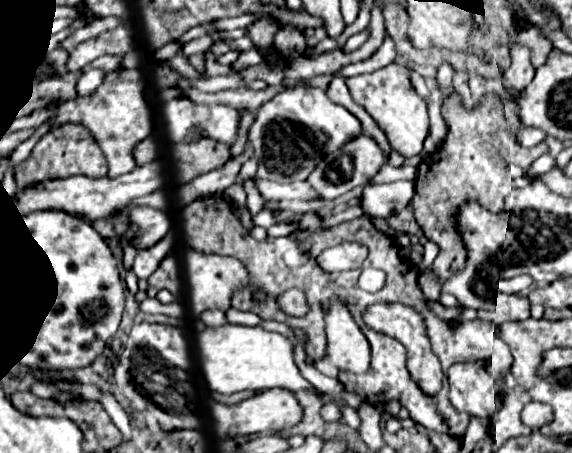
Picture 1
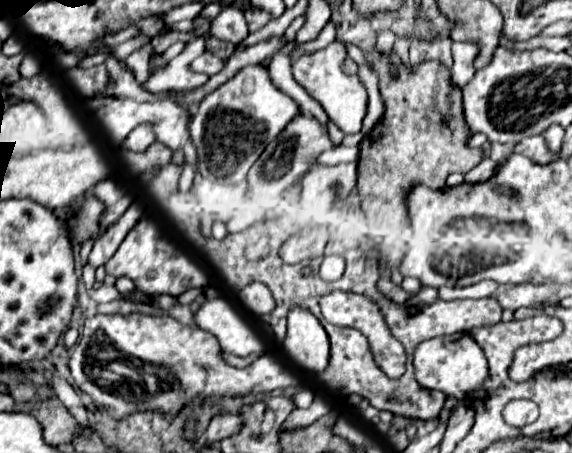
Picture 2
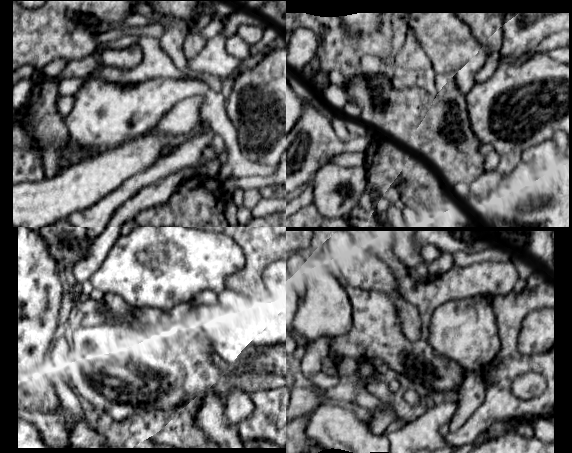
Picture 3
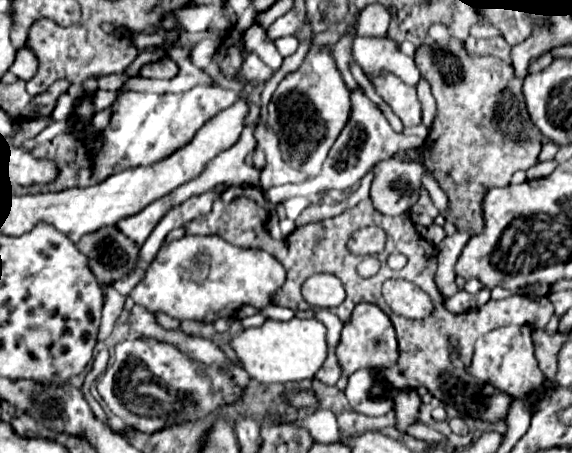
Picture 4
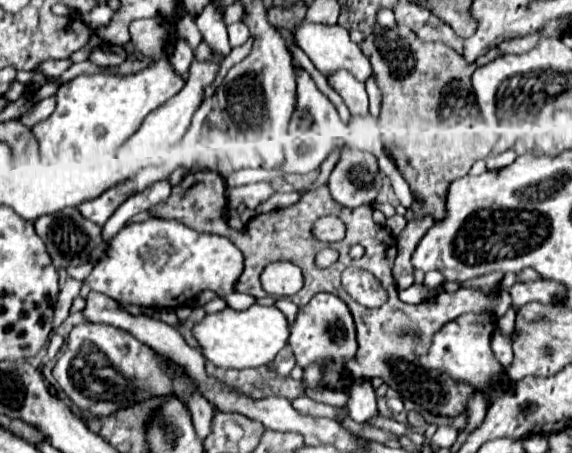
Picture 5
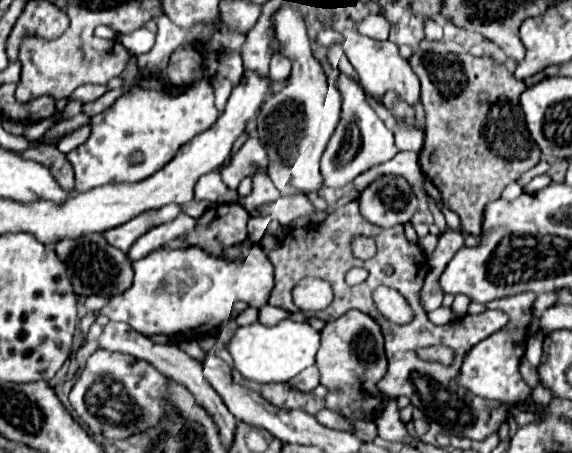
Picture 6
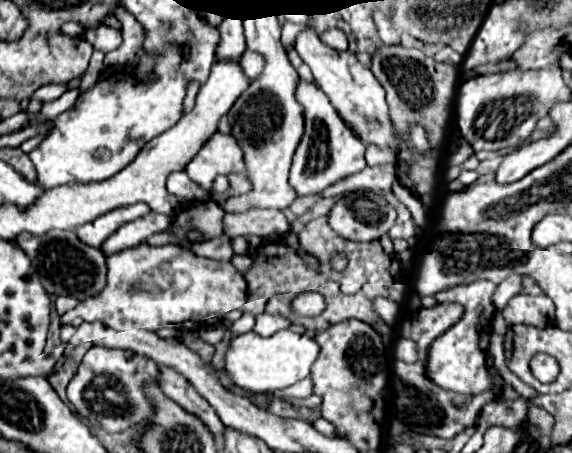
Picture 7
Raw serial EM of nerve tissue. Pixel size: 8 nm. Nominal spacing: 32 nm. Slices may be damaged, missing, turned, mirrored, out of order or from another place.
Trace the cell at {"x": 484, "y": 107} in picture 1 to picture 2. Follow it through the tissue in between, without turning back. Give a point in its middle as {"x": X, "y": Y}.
{"x": 422, "y": 137}

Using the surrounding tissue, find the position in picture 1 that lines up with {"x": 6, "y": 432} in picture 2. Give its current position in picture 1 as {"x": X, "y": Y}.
{"x": 42, "y": 434}

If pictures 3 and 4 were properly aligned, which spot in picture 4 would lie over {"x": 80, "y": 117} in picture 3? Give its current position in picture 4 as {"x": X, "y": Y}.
{"x": 121, "y": 127}

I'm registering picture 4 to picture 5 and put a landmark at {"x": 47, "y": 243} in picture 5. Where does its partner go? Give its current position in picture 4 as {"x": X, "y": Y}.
{"x": 89, "y": 260}

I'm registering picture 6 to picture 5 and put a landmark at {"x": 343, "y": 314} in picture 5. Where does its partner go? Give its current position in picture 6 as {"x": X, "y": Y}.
{"x": 372, "y": 332}

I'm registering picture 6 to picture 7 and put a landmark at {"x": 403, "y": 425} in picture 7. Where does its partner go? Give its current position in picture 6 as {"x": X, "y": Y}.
{"x": 441, "y": 430}

